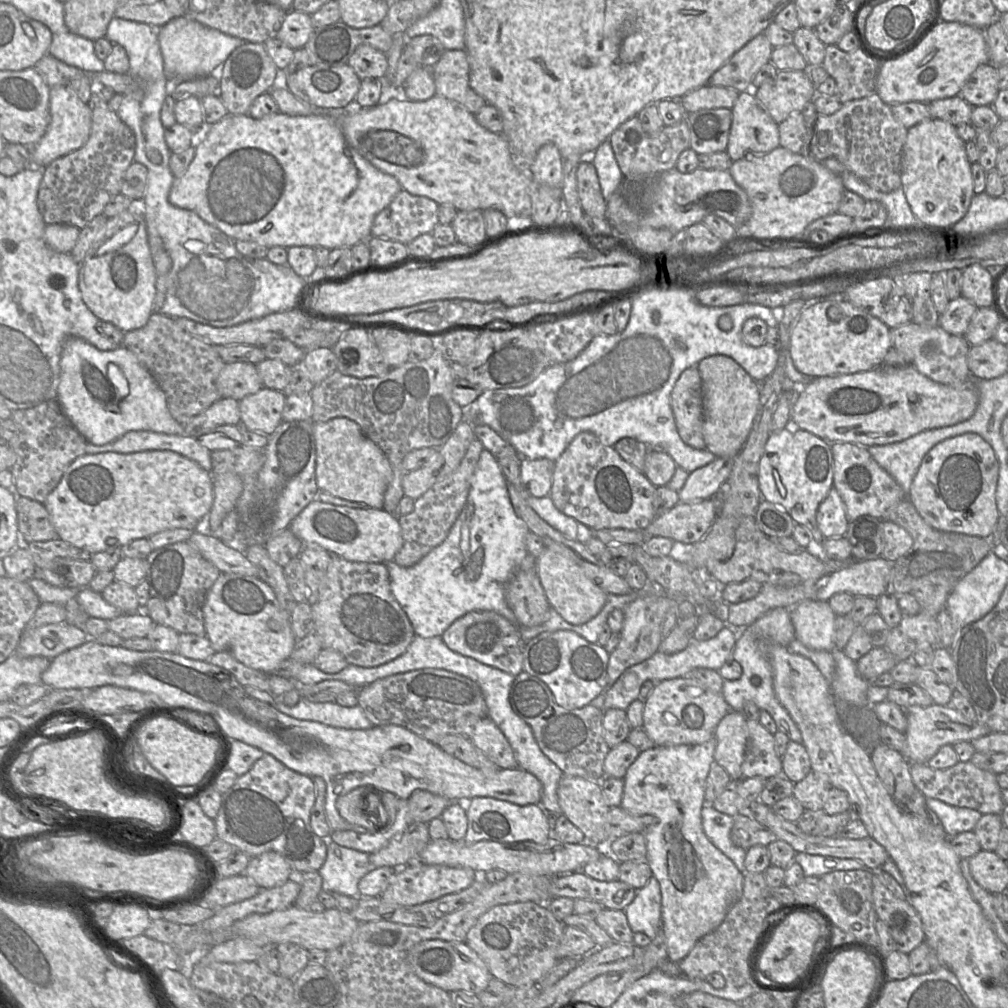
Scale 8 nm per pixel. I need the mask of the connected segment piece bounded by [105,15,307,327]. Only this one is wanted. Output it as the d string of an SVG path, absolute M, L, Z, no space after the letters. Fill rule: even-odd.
M186 15L175 17L159 28L143 22L114 17L108 24L105 37L113 44L124 47L129 58L128 74L145 82L144 92L137 89L124 95L116 113L135 135L133 161L143 164L148 170L146 190L140 203L147 232L160 235L172 261L165 280L165 301L159 312L165 316L187 318L212 327L231 327L273 313L292 310L297 295L307 279L299 276L287 264L277 265L266 258L251 259L243 256L237 251L235 240L204 221L195 212L175 207L168 200L175 177L169 168L172 151L165 142L164 127L160 119L163 102L171 86L176 82L217 74L230 54L245 41L207 27Z

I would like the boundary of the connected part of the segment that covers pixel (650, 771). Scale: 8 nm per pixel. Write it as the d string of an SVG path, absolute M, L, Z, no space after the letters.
M714 736L702 744L654 746L640 752L623 778L624 791L620 806L632 815L648 814L658 819L656 824L641 833L646 840L646 861L652 870L652 877L657 879L661 888L662 928L666 937L668 959L673 962L683 960L703 936L718 928L743 893L744 874L711 843L702 827L701 810L705 805L705 784L714 762L715 747Z

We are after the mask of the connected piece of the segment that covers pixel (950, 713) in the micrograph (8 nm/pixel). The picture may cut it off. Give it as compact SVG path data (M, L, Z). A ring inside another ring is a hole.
M933 703L929 706L910 706L903 708L907 717L908 725L904 735L906 743L901 754L910 763L928 763L945 744L955 744L958 741L970 741L991 733L991 730L977 722L966 719L962 713L950 705L941 706Z

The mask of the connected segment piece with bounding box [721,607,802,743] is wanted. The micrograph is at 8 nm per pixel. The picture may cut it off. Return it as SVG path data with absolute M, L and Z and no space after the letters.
M773 608L750 626L735 629L737 631L737 641L733 648L732 658L741 665L742 675L737 680L724 680L721 692L723 698L733 711L741 711L746 701L754 702L761 710L765 710L771 715L778 731L787 735L791 741L802 743L802 735L799 728L775 695L772 668L767 658L765 647L765 644L778 644L787 647L795 639L790 608Z

